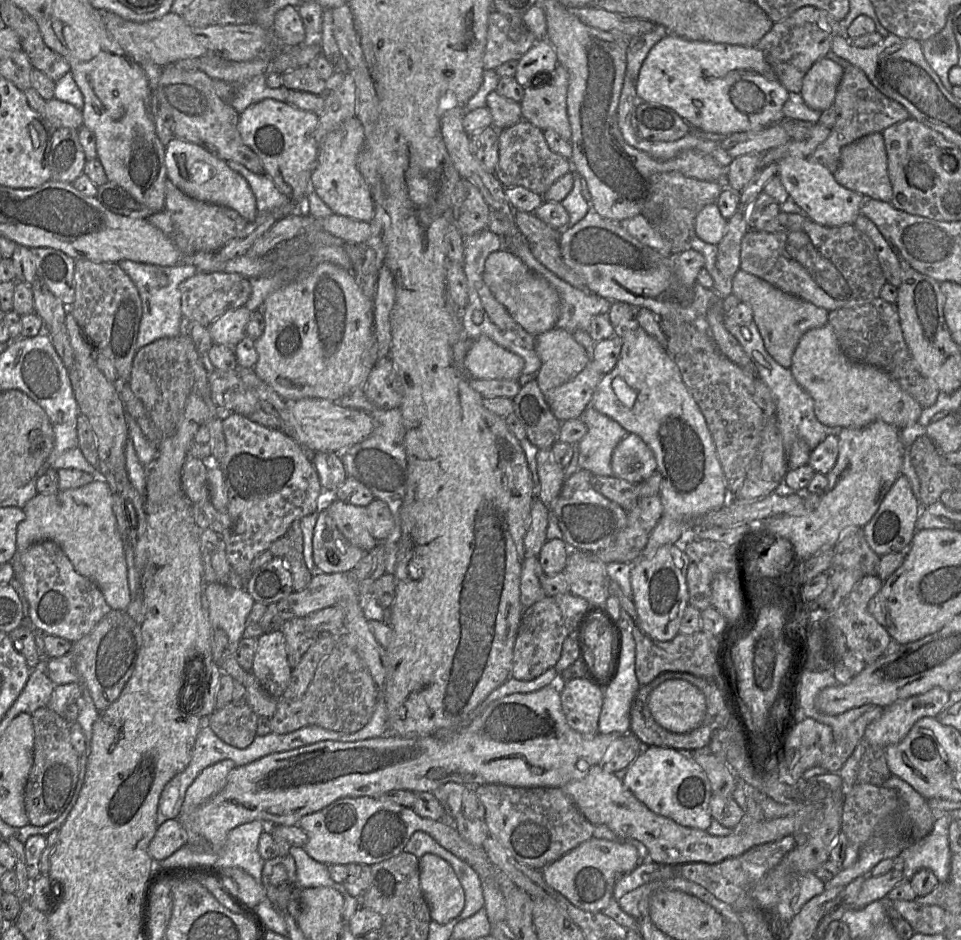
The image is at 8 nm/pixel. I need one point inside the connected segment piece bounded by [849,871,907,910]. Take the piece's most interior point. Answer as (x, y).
(873, 888)

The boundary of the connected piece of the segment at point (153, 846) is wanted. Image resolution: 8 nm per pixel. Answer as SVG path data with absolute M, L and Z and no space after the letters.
M170 819L157 828L149 843L148 852L155 862L160 862L186 845L187 841L187 831L178 819Z

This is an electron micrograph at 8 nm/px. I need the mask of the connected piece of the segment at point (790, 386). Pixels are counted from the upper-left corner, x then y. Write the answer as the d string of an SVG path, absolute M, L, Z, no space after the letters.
M726 316L724 320L726 329L737 339L744 352L750 358L757 370L757 376L768 386L776 402L776 416L778 427L782 434L782 441L786 458L792 444L802 439L813 450L828 435L837 435L841 427L830 427L822 424L815 416L814 403L811 396L797 383L790 368L778 364L766 351L763 338L756 323L752 320L749 323L737 324Z

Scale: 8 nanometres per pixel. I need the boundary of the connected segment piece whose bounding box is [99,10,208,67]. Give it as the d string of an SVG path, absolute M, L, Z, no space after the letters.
M99 10L99 14L110 35L139 65L164 67L178 60L196 58L208 52L193 36L192 27L176 13L169 12L161 18L144 23L125 20L107 10Z

